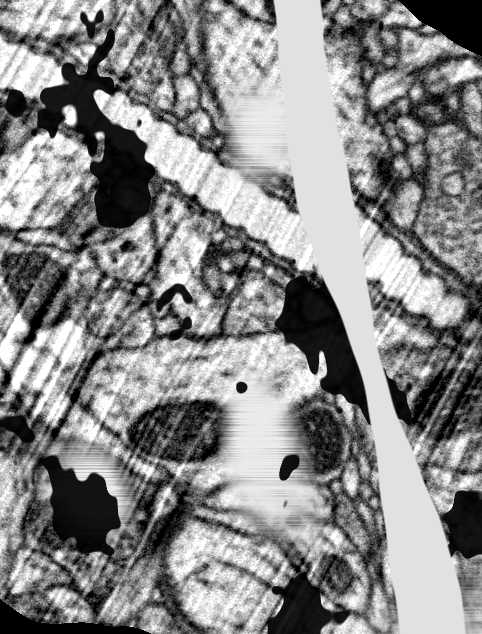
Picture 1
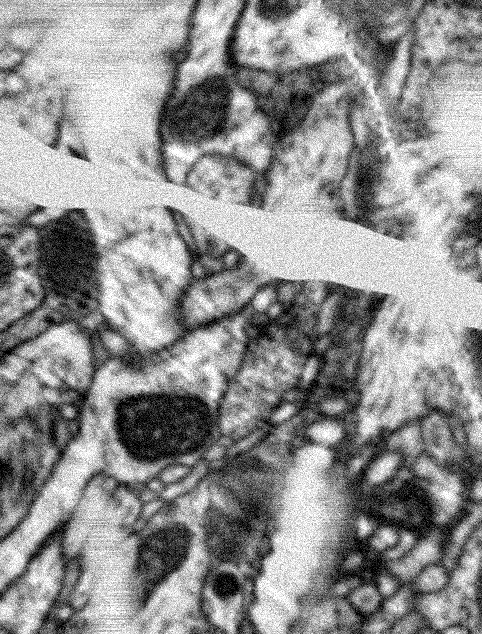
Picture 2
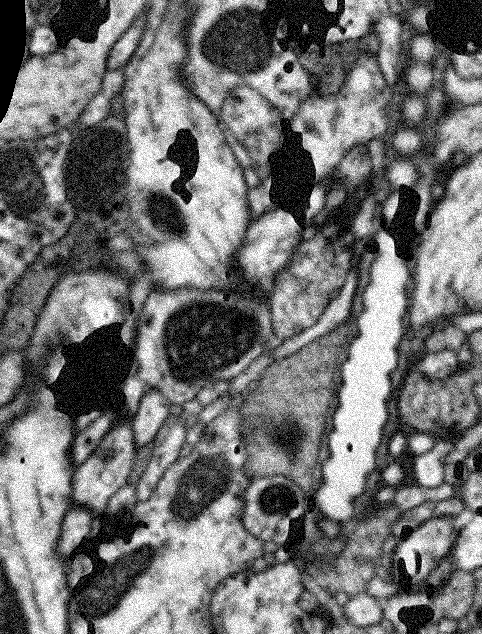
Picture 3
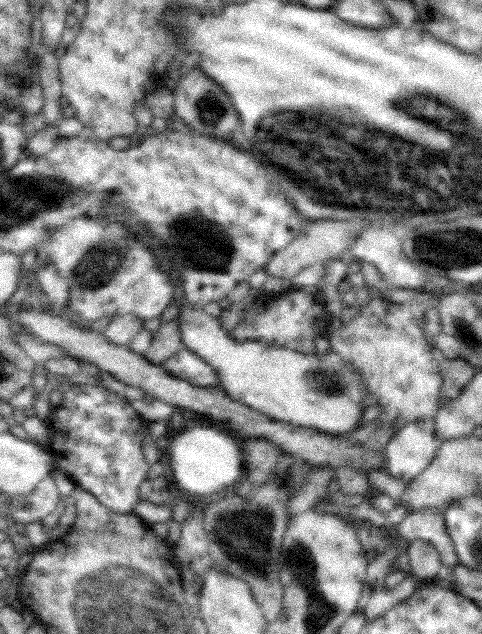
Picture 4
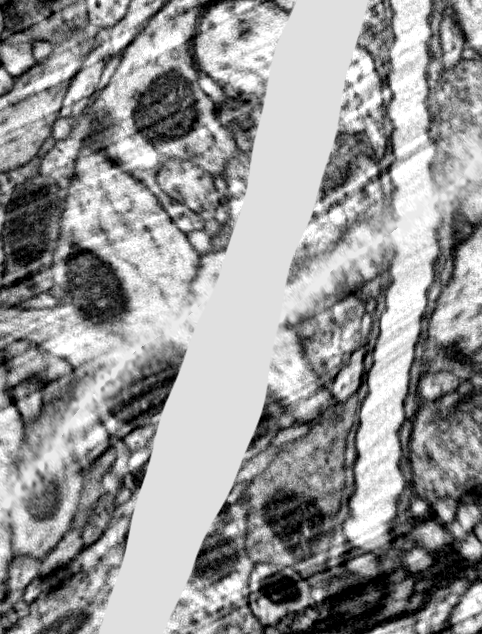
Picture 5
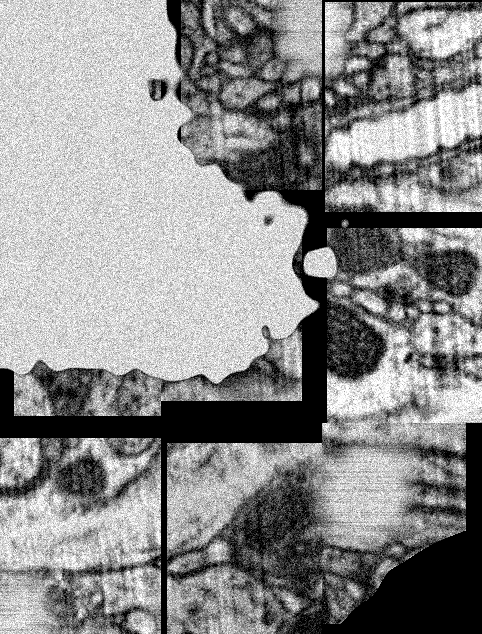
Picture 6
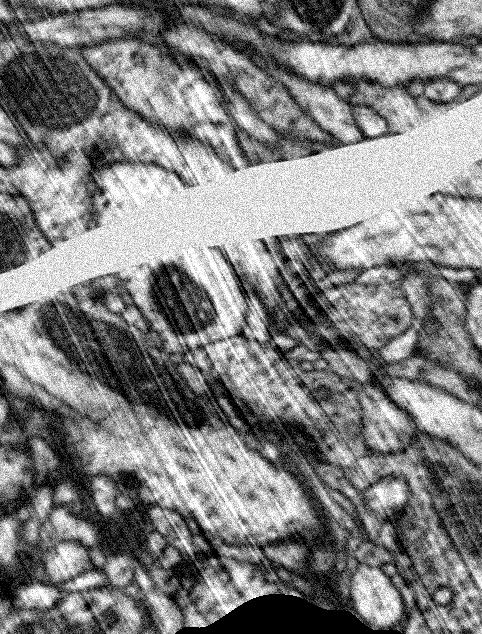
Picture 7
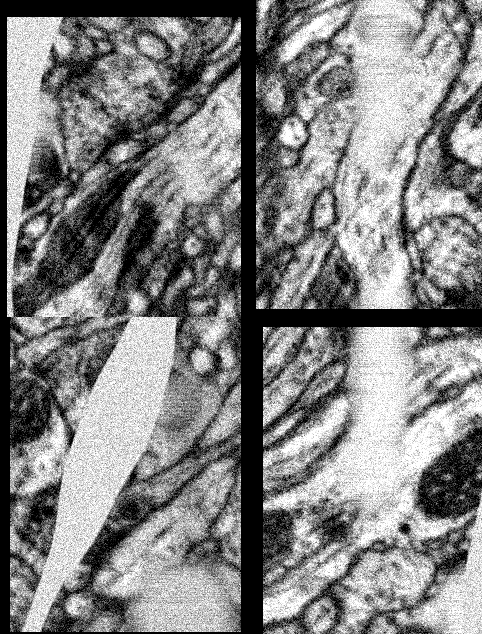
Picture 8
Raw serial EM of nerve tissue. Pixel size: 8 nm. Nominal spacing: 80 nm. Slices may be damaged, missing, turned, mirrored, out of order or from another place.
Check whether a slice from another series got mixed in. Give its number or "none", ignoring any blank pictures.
4

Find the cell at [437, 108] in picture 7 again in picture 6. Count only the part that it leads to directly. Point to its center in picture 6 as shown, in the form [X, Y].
[222, 603]

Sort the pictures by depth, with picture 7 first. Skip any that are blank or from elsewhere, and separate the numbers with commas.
7, 8, 6, 2, 3, 5, 1

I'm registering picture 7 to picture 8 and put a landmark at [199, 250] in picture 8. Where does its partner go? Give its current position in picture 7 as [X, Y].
[103, 492]

